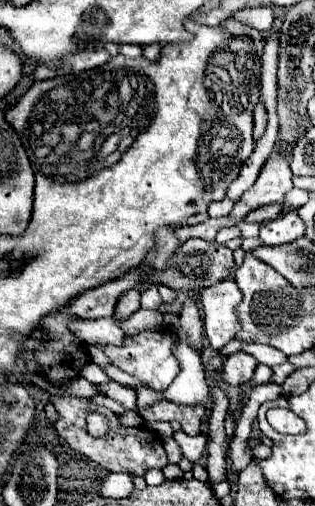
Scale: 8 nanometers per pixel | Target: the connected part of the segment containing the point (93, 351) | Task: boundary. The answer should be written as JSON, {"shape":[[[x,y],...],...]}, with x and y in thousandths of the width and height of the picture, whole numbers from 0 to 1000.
{"shape":[[[276,684],[276,700],[283,700],[289,715],[302,715],[302,719],[314,719],[314,723],[346,723],[346,719],[359,719],[359,715],[327,700],[327,692],[321,692],[314,684]]]}

